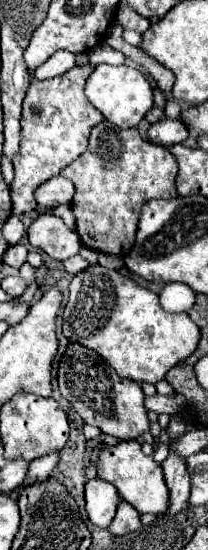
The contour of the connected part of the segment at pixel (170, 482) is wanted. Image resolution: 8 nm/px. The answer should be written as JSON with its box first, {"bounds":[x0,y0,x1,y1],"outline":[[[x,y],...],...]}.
{"bounds":[162,454,190,514],"outline":[[[168,454],[168,458],[162,462],[162,472],[170,492],[168,514],[178,514],[188,506],[188,498],[190,498],[190,476],[186,470],[186,460]]]}

